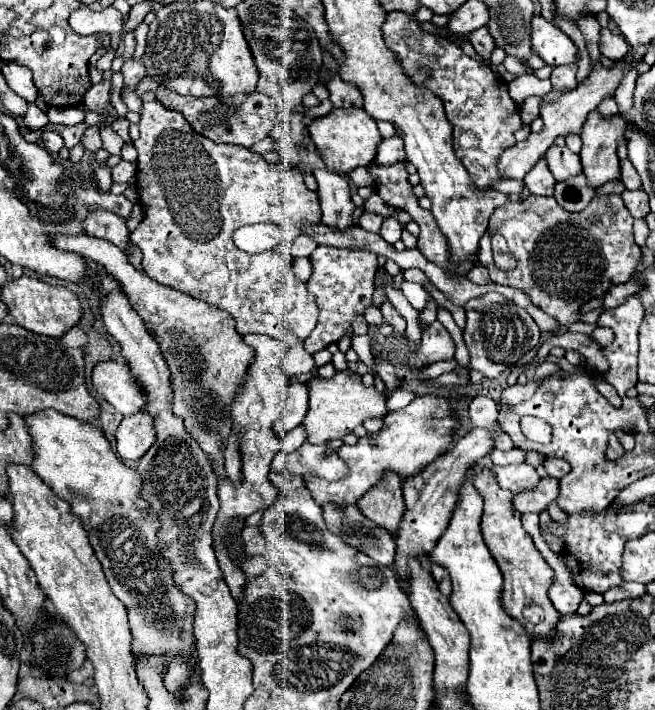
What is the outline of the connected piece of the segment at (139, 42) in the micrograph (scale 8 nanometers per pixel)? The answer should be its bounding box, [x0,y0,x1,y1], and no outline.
[134,22,148,60]

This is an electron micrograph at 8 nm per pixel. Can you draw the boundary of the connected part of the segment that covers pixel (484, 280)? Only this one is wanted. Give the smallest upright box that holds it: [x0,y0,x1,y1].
[468,264,490,284]

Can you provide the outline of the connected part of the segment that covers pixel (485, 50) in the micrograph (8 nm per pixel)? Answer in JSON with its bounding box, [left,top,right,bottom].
[468,26,494,58]

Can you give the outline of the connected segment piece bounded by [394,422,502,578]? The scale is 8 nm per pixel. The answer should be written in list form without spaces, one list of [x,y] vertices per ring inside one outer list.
[[[496,422],[492,426],[492,432],[488,428],[474,428],[466,436],[462,436],[454,448],[450,448],[446,454],[438,456],[432,464],[428,464],[420,474],[406,478],[402,490],[404,490],[404,500],[406,500],[406,512],[398,528],[396,536],[396,560],[394,560],[394,570],[402,578],[406,576],[406,558],[408,556],[420,556],[428,554],[430,548],[434,548],[438,536],[446,530],[446,524],[452,516],[454,502],[458,498],[458,488],[462,480],[466,480],[468,470],[482,460],[490,450],[494,450],[494,434],[502,432],[500,424]]]

